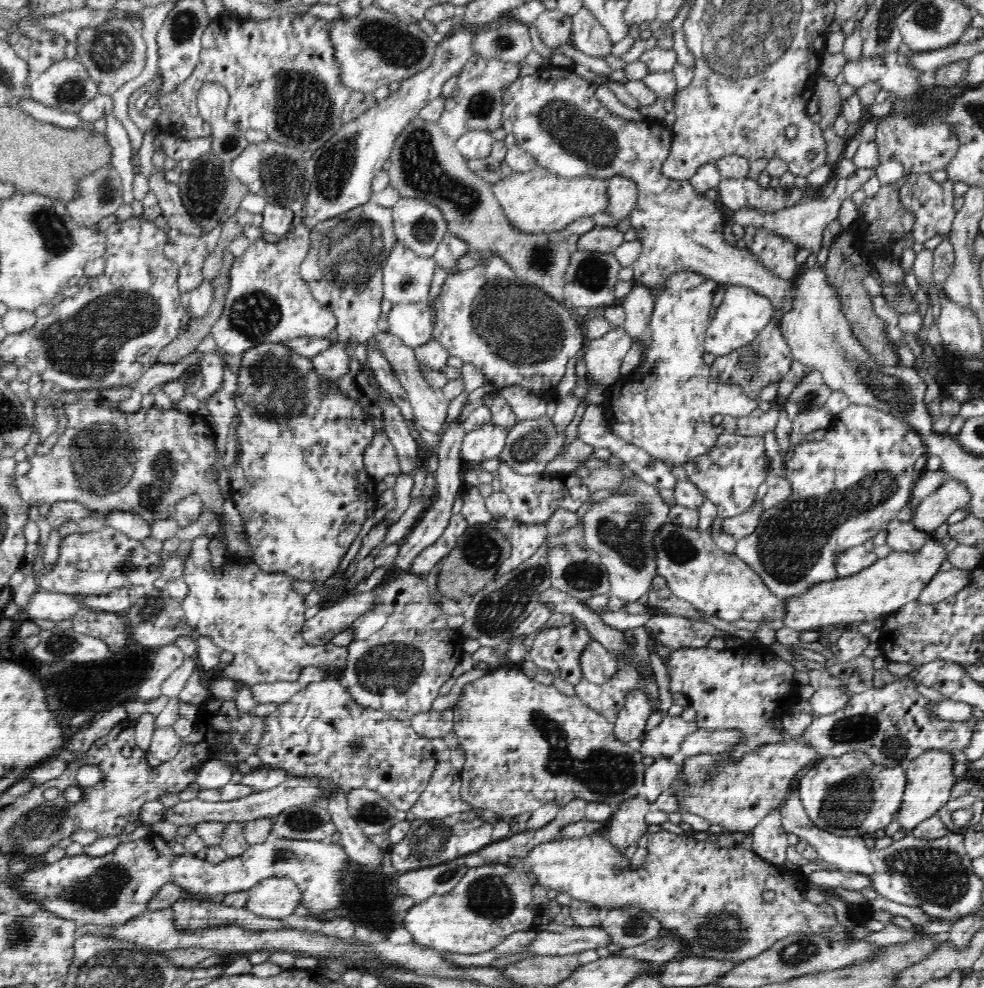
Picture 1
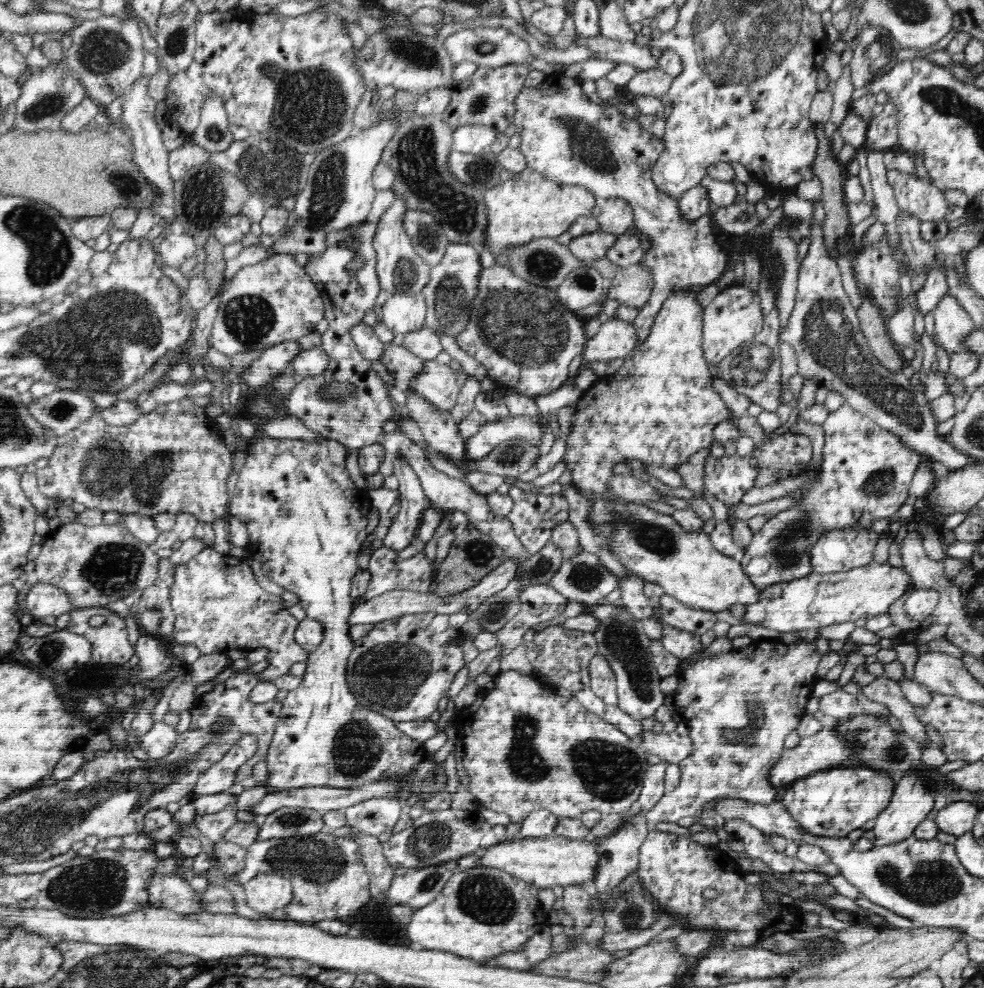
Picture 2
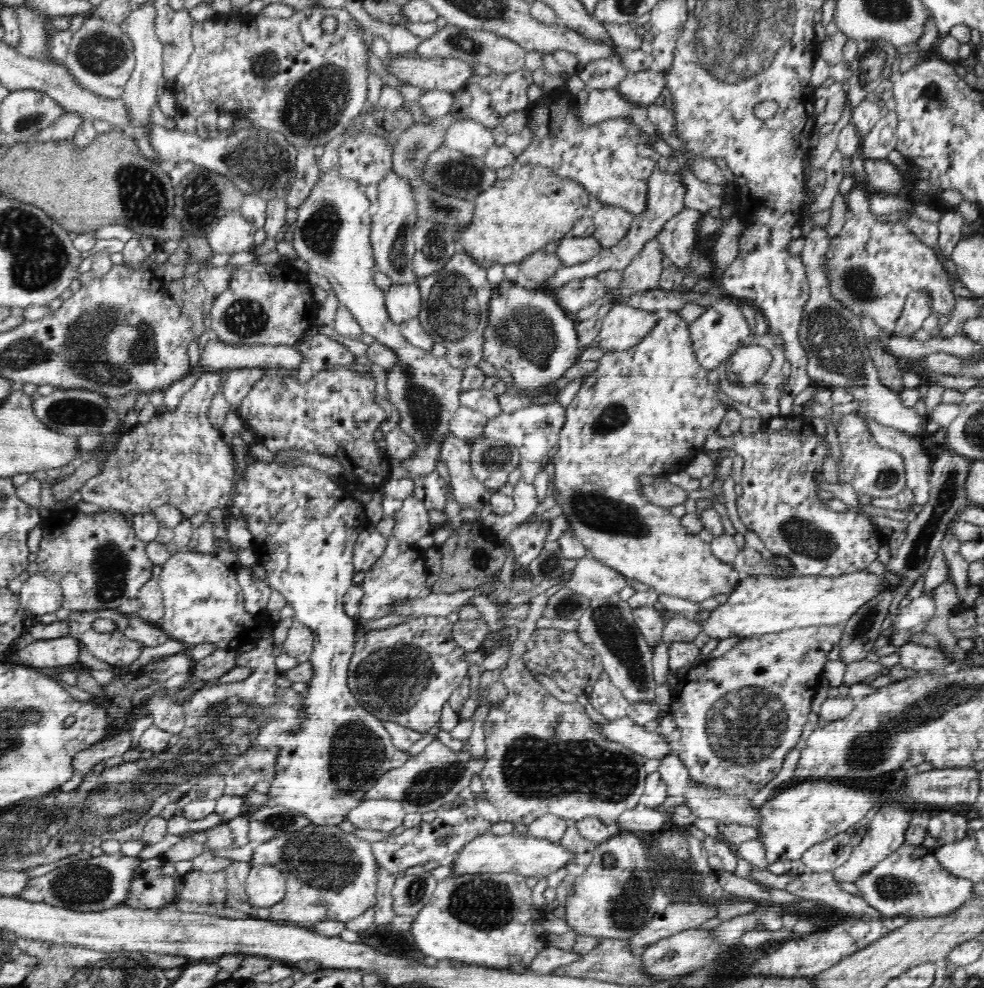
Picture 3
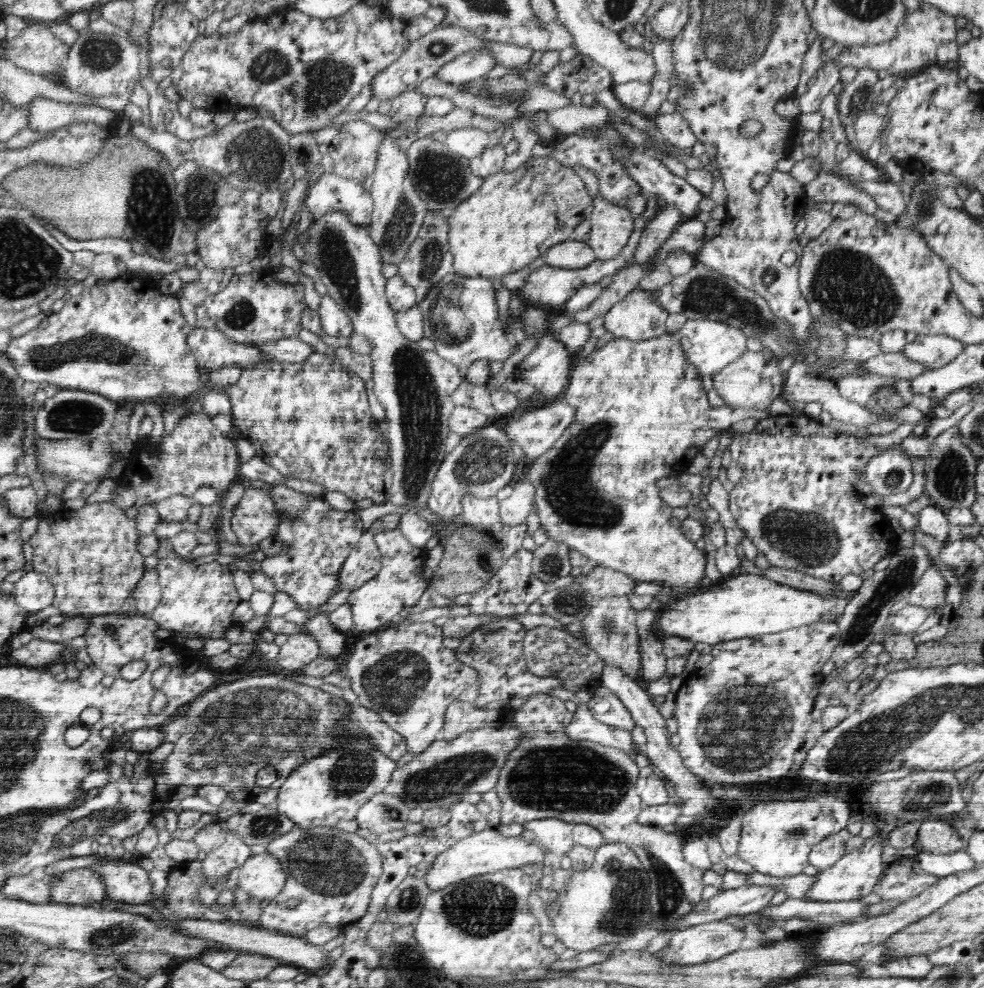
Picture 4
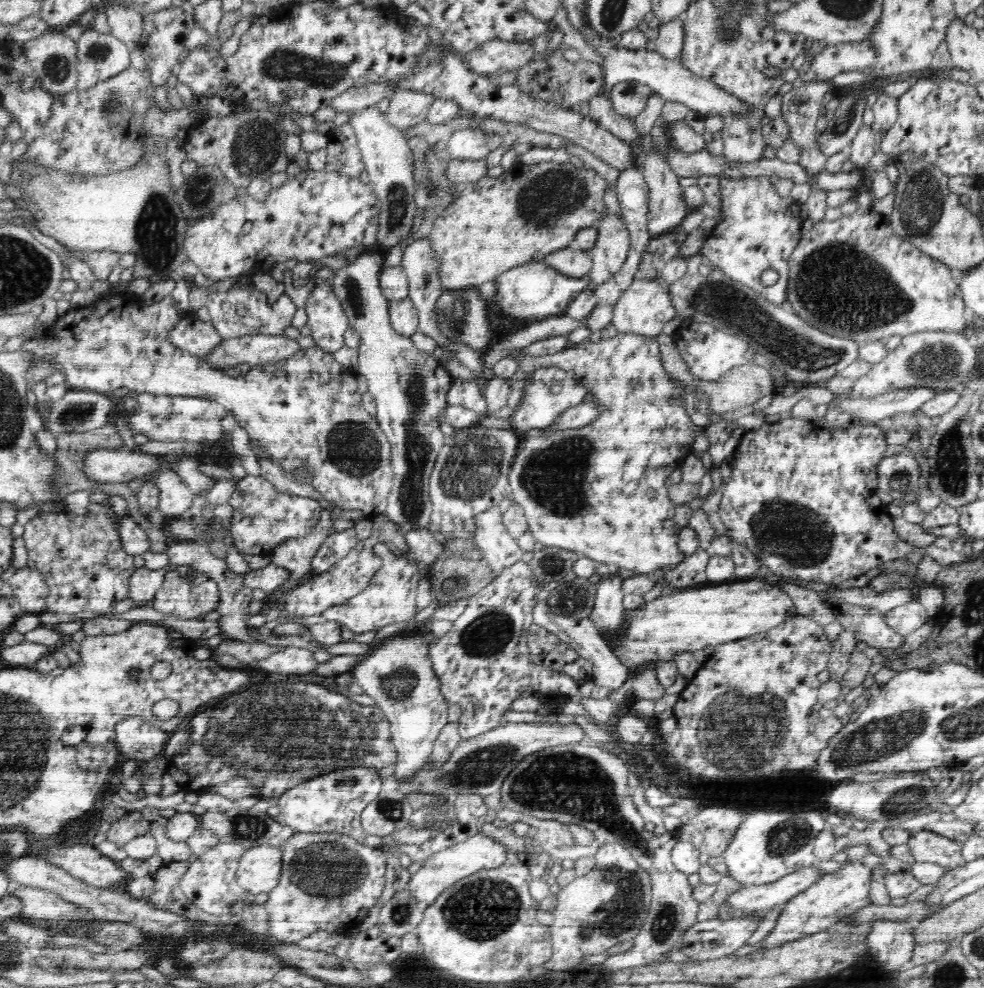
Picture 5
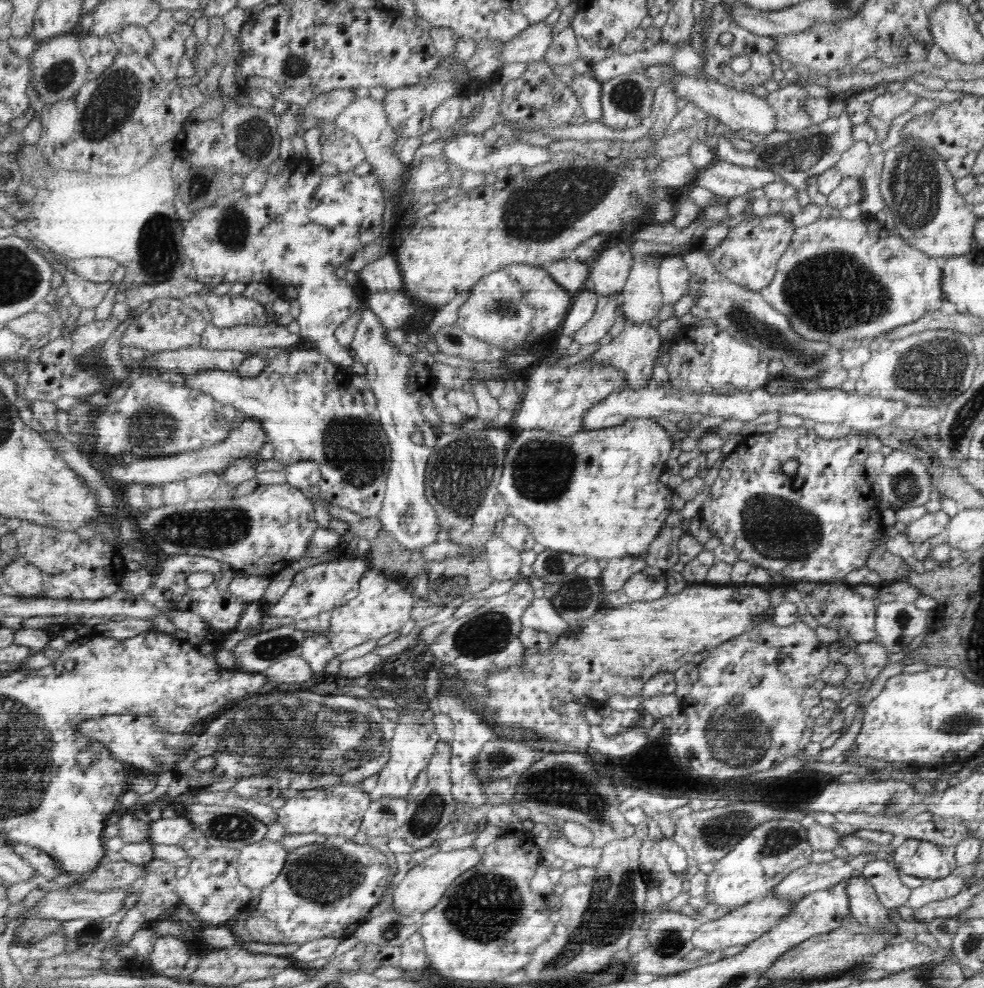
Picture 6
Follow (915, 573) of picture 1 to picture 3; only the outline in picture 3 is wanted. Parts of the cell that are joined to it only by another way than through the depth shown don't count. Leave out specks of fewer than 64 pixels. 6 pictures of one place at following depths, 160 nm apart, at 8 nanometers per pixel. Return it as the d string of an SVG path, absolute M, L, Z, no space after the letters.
M865 570L842 576L796 575L774 578L764 575L759 577L743 575L729 594L728 602L707 613L710 618L702 620L700 616L697 619L702 632L708 634L710 638L720 640L706 658L715 659L724 655L744 637L769 635L793 628L842 626L857 614L860 606L868 604L874 595L888 584L884 575L872 574Z

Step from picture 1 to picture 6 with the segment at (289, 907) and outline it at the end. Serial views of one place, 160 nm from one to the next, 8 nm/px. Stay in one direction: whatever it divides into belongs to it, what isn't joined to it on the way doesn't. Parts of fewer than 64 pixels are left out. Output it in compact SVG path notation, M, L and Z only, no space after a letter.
M263 838L258 842L247 844L242 848L237 861L238 869L236 871L239 875L239 881L250 890L254 890L254 888L264 890L282 872L288 853L289 851L284 849L280 841L272 842Z

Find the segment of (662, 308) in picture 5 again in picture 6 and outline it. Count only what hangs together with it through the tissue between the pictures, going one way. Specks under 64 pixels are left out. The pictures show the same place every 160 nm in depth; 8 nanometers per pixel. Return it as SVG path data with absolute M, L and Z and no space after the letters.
M649 255L637 256L632 261L618 310L627 324L647 323L664 305L659 285L660 262L661 258Z

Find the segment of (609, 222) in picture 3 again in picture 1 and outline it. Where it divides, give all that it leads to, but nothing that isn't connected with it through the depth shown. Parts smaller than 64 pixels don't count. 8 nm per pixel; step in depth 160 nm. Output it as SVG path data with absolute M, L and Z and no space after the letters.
M616 174L607 180L607 185L608 206L605 212L617 221L630 216L638 205L638 191L635 182L631 178Z

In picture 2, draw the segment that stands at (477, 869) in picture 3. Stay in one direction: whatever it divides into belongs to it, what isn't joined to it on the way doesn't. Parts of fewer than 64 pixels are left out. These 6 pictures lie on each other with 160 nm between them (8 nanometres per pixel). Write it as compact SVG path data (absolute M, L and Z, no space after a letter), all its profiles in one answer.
M550 836L542 838L512 839L485 848L480 857L482 867L497 868L540 889L554 886L585 885L592 883L599 854L597 840L574 840Z

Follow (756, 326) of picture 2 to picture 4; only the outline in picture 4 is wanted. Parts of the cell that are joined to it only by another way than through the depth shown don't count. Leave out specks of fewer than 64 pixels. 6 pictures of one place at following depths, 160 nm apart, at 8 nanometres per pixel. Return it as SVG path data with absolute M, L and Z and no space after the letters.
M688 319L678 331L686 358L698 369L699 376L714 376L746 350L747 336L739 329L719 320Z

